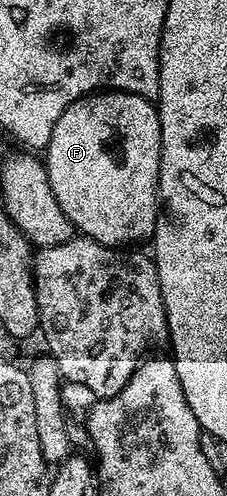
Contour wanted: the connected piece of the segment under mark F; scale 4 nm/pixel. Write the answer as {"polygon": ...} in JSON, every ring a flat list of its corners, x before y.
{"polygon":[[112,89,75,100,55,121,43,162,59,209,84,238,121,249,152,236,159,218,161,117,150,100]]}

